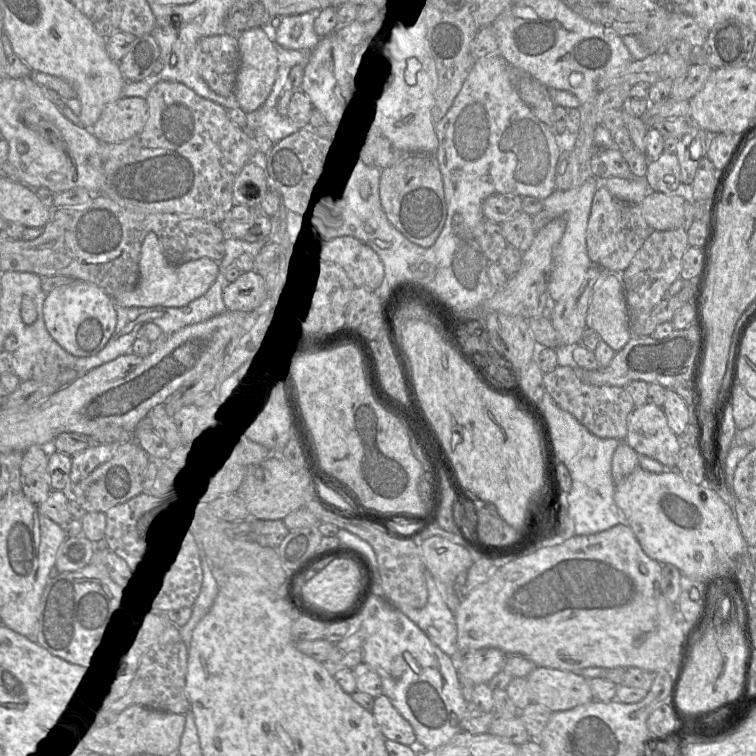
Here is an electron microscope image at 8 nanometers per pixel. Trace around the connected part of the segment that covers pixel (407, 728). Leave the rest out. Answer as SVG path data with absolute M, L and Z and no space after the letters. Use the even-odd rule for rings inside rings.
M382 694L374 699L372 714L387 740L407 746L415 744L416 735L412 726L396 710L387 696Z

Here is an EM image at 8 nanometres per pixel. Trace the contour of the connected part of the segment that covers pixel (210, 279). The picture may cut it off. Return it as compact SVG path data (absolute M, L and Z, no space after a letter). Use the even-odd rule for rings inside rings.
M154 232L145 236L139 258L139 281L135 288L113 299L123 307L183 307L204 295L217 278L220 267L210 258L199 258L179 265L170 263Z

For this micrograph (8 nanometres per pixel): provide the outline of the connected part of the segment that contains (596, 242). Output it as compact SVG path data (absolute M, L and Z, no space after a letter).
M600 184L592 200L586 229L587 253L593 265L608 272L621 274L651 232L652 229L643 218L638 204L617 200Z

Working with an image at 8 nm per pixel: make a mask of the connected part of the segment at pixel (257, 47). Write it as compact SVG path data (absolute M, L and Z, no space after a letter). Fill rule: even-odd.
M262 27L247 29L238 35L240 67L237 74L234 96L245 113L261 107L269 96L278 70L278 55L274 43Z

